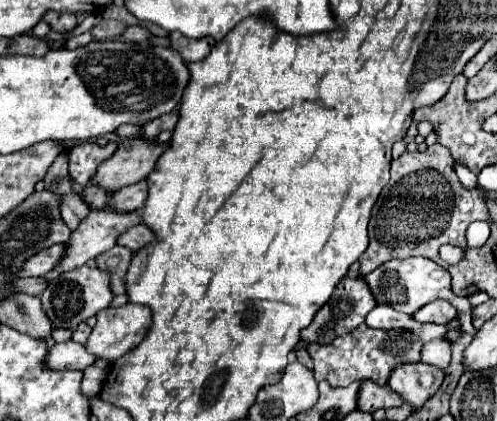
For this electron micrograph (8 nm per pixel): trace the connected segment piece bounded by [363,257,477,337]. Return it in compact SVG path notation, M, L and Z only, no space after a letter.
M409 257L409 259L387 261L387 263L383 263L383 267L379 267L375 271L363 275L363 279L369 285L369 289L371 289L371 293L373 293L373 297L375 297L377 303L391 305L393 309L397 309L401 313L413 315L419 307L423 307L423 305L427 305L427 303L431 303L435 299L451 301L457 307L459 315L463 315L463 323L465 325L461 327L461 331L469 333L472 337L477 333L477 329L471 323L471 305L469 305L469 301L465 297L453 295L449 273L441 265L437 265L437 263L433 263L433 261L425 259L425 257Z

